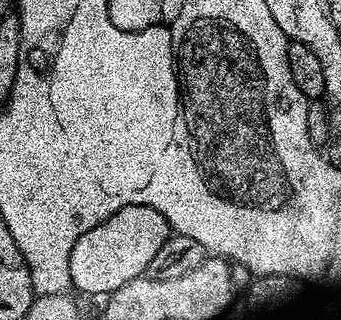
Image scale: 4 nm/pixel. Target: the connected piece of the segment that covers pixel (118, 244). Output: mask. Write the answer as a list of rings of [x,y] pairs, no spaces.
[[[127,204],[96,224],[94,230],[86,230],[86,234],[74,242],[74,250],[70,250],[72,288],[77,293],[107,297],[109,292],[118,290],[118,286],[126,286],[126,282],[134,282],[134,278],[145,275],[154,254],[162,250],[169,235],[166,218],[157,208]]]

